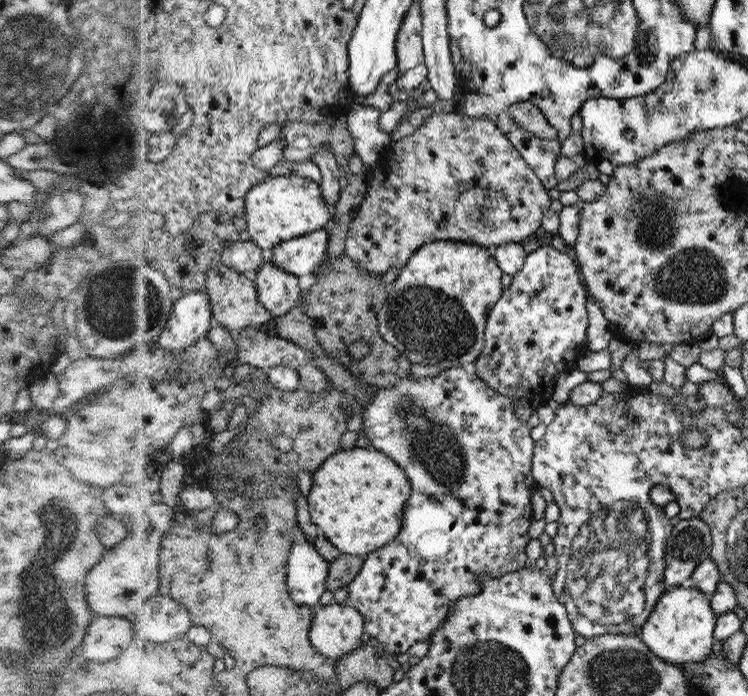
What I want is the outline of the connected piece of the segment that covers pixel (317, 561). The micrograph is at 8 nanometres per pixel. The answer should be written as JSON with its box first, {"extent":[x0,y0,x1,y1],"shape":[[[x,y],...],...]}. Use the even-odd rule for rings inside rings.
{"extent":[288,526,331,608],"shape":[[[299,526],[288,568],[289,586],[295,601],[313,608],[318,606],[326,590],[329,590],[327,582],[331,562],[320,554],[315,542],[308,540]]]}

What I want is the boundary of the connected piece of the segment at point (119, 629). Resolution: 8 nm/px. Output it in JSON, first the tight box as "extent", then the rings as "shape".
{"extent":[80,615,134,660],"shape":[[[94,615],[80,652],[86,660],[112,660],[134,640],[131,621],[126,617]]]}

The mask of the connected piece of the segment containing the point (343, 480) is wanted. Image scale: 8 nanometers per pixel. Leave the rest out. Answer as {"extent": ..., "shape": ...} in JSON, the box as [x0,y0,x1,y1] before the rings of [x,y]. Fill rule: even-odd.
{"extent":[308,447,410,556],"shape":[[[356,447],[344,448],[321,466],[308,502],[313,522],[343,554],[367,556],[395,540],[408,496],[410,482],[398,464],[376,448]]]}

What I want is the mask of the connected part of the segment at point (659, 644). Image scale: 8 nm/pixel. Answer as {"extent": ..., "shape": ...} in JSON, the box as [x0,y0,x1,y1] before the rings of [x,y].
{"extent":[639,586,717,665],"shape":[[[682,586],[664,592],[651,616],[643,622],[639,637],[664,662],[675,665],[689,665],[706,659],[714,642],[717,614],[711,607],[710,597],[695,588]]]}

